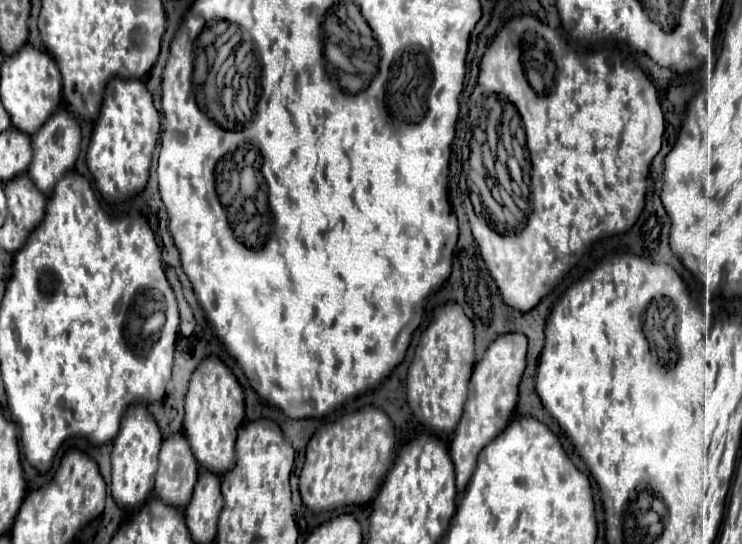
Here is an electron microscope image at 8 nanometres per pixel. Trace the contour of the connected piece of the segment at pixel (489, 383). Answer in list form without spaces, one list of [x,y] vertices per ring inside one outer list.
[[[506,334],[490,344],[484,358],[476,364],[470,386],[468,400],[464,406],[464,416],[456,428],[456,434],[450,440],[450,456],[456,468],[456,488],[462,494],[474,474],[474,464],[478,452],[494,440],[512,420],[514,408],[518,402],[518,386],[526,368],[526,336]]]

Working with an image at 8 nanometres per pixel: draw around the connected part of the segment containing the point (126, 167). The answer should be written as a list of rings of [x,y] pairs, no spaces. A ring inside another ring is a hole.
[[[110,80],[88,148],[88,168],[108,204],[120,204],[146,188],[158,132],[160,112],[154,108],[146,84],[142,80]]]

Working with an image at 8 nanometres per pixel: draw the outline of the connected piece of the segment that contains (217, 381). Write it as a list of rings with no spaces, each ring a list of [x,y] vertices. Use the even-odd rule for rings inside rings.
[[[204,358],[190,378],[186,394],[186,416],[184,434],[190,442],[192,454],[198,460],[200,470],[224,476],[236,464],[236,432],[244,420],[244,392],[230,372],[218,358]]]

